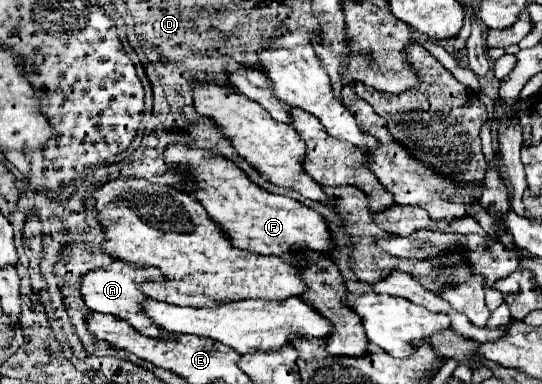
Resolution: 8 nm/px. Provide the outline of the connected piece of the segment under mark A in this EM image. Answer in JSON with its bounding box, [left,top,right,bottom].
[80,261,166,337]

